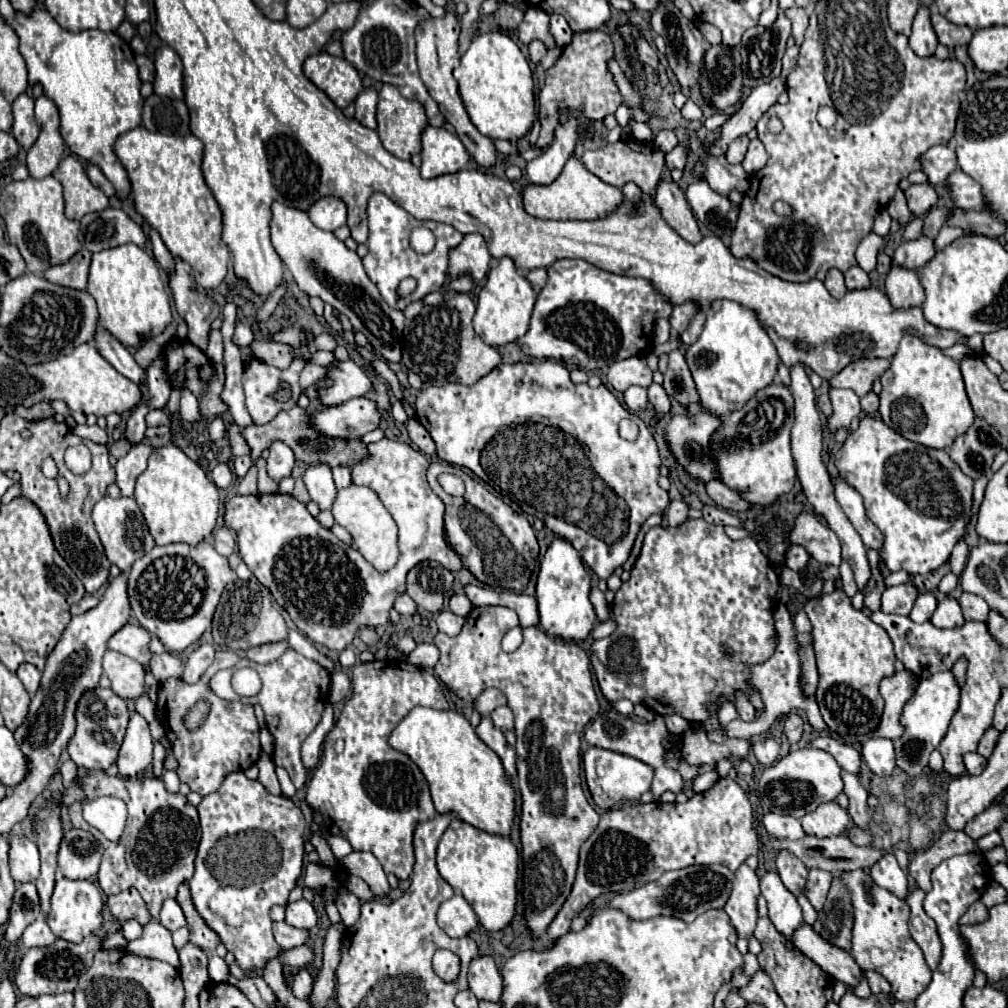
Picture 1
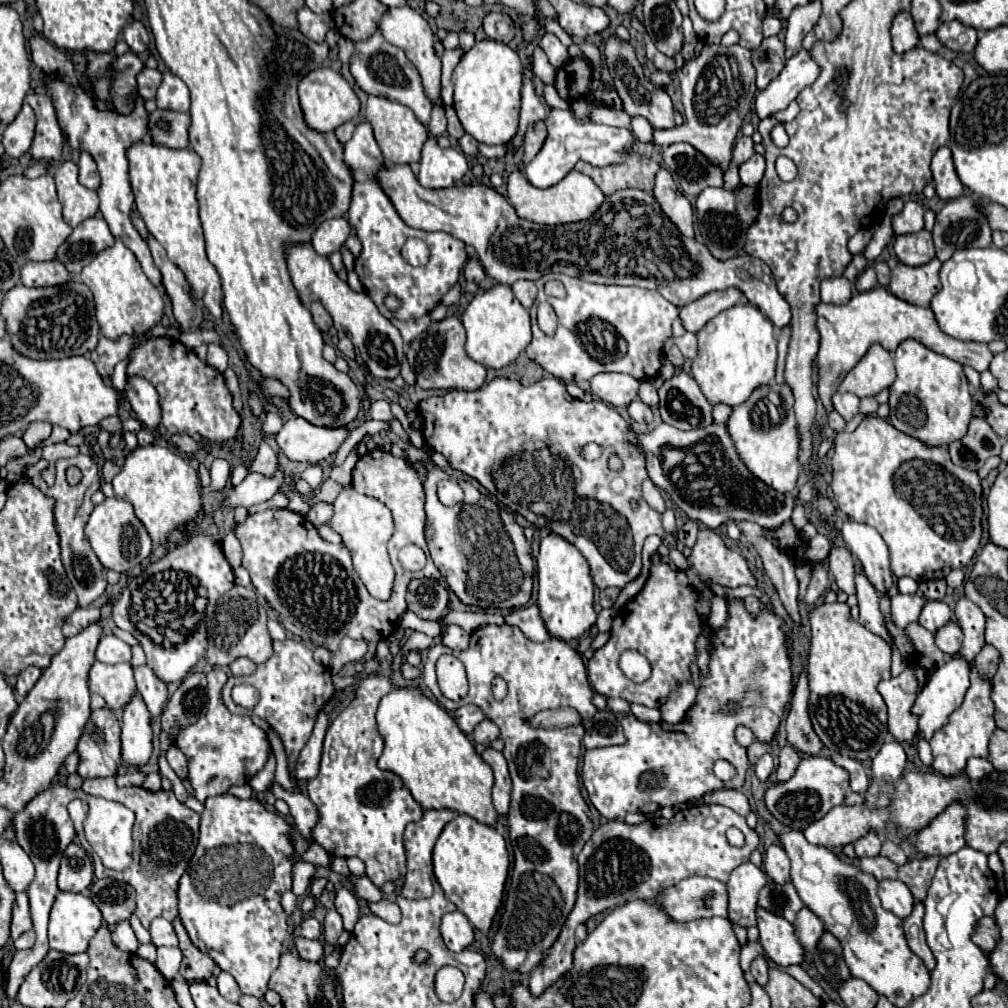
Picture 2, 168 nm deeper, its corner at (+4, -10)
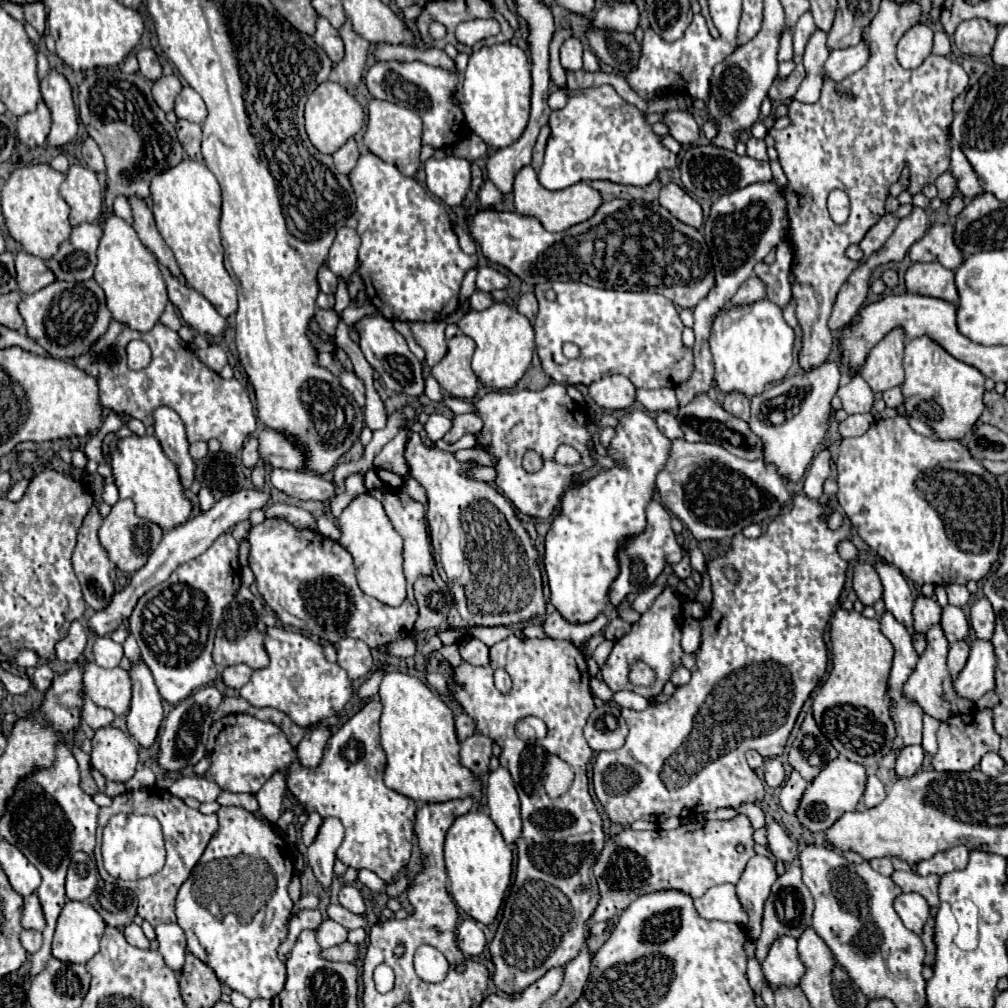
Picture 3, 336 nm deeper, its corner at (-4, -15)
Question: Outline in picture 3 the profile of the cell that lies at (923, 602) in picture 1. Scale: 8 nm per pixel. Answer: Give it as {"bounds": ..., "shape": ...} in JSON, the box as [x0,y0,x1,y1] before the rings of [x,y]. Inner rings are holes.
{"bounds":[940,604,968,642],"shape":[[[948,604],[944,610],[942,610],[942,620],[940,620],[940,626],[944,630],[944,636],[948,642],[956,642],[956,640],[964,640],[968,636],[968,620],[966,620],[966,614],[962,612],[962,608],[958,606],[952,606]]]}

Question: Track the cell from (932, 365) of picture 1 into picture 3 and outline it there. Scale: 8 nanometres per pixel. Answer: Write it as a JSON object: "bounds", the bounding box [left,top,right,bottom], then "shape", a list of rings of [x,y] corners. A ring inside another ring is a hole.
{"bounds":[902,336,986,440],"shape":[[[928,336],[906,342],[904,370],[906,380],[902,384],[902,396],[906,414],[928,424],[940,440],[962,440],[984,410],[982,394],[986,378],[974,366],[952,358]]]}

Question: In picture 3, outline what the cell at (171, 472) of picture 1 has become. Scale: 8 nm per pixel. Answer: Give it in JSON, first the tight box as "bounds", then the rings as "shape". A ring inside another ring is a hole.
{"bounds":[112,436,194,530],"shape":[[[156,436],[122,438],[112,452],[112,474],[116,478],[114,484],[120,492],[120,498],[134,500],[136,514],[140,518],[158,524],[162,530],[176,528],[190,518],[194,502],[186,496],[180,472],[176,464],[164,454]]]}

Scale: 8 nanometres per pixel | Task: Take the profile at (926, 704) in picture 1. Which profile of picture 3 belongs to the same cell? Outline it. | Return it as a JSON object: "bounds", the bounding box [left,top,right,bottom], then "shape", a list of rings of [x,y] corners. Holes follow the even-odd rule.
{"bounds":[952,640,994,702],"shape":[[[974,640],[972,652],[962,668],[962,672],[952,682],[954,692],[960,698],[970,698],[970,702],[978,702],[988,690],[994,688],[994,648],[986,640]]]}

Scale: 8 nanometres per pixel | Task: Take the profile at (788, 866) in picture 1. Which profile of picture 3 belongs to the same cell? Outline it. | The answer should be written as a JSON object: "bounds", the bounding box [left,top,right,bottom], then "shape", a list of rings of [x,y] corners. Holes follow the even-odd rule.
{"bounds":[766,822,798,866],"shape":[[[772,822],[766,830],[768,830],[768,850],[774,854],[776,860],[780,860],[788,866],[798,856],[796,840],[790,838],[786,834],[786,830],[776,822]]]}

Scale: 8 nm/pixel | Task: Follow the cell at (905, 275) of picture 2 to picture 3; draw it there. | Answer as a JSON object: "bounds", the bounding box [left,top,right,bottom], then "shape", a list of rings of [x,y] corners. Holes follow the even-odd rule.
{"bounds":[906,262,958,302],"shape":[[[938,262],[912,264],[906,272],[906,290],[912,294],[932,296],[946,302],[958,302],[958,290],[954,284],[954,272]]]}

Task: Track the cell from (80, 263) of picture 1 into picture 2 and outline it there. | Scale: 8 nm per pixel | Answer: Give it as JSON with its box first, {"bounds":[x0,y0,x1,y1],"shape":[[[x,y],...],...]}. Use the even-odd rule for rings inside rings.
{"bounds":[20,261,70,287],"shape":[[[28,261],[20,269],[20,281],[26,287],[52,287],[70,279],[68,269],[58,261]]]}

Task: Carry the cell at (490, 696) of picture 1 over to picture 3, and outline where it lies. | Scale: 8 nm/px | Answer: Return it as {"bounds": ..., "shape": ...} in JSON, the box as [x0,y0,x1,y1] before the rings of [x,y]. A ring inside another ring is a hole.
{"bounds":[456,712,476,740],"shape":[[[462,712],[456,718],[456,732],[458,732],[460,740],[466,740],[468,736],[472,736],[476,732],[476,724],[474,724],[474,720],[466,712]]]}

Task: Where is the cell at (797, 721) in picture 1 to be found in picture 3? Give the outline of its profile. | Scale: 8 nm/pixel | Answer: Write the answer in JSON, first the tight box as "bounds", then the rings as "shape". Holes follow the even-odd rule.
{"bounds":[780,770,808,814],"shape":[[[792,770],[790,778],[786,780],[786,784],[780,790],[780,804],[788,814],[796,812],[796,804],[800,802],[800,796],[804,794],[806,786],[808,786],[808,782],[796,770]]]}

